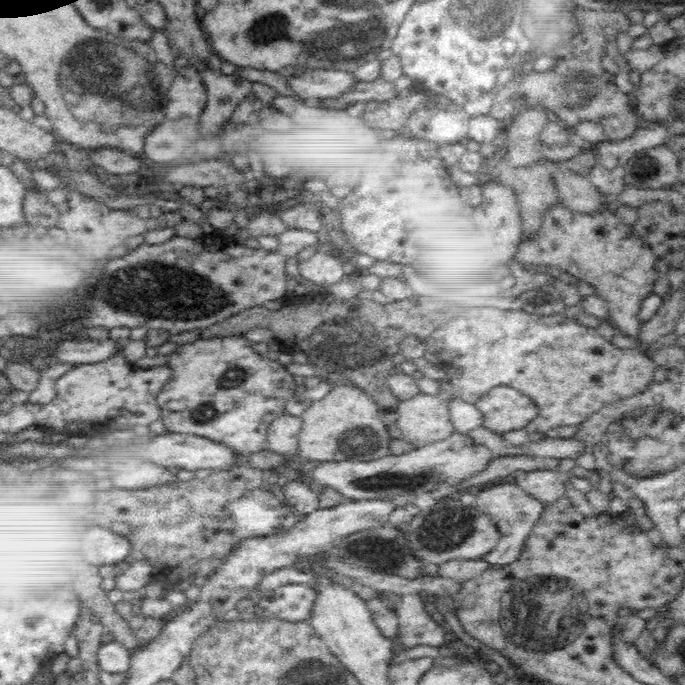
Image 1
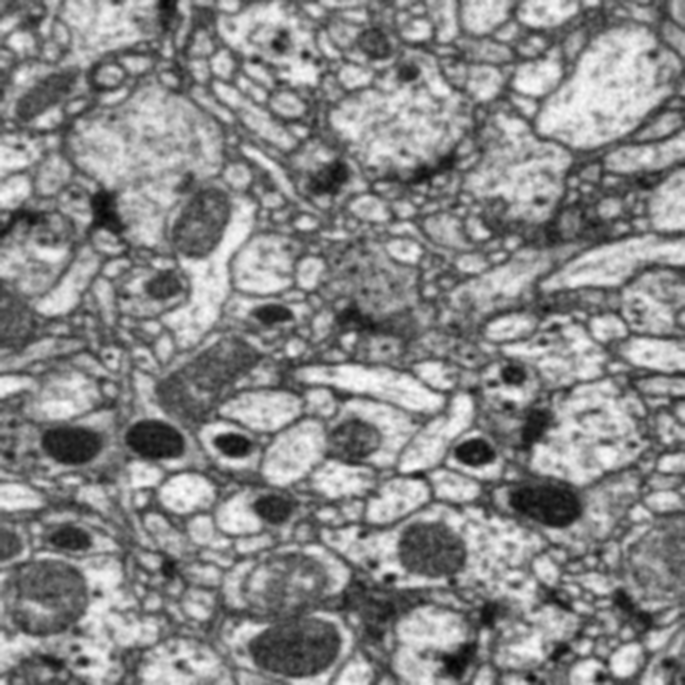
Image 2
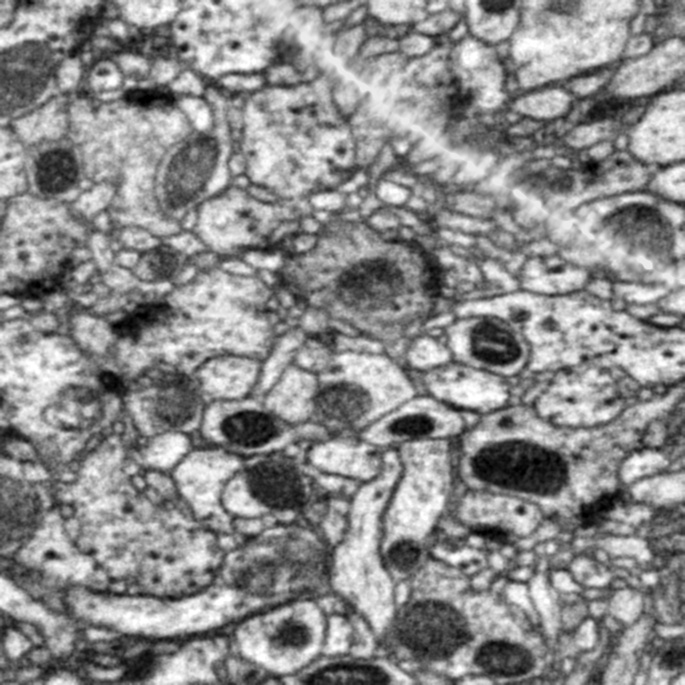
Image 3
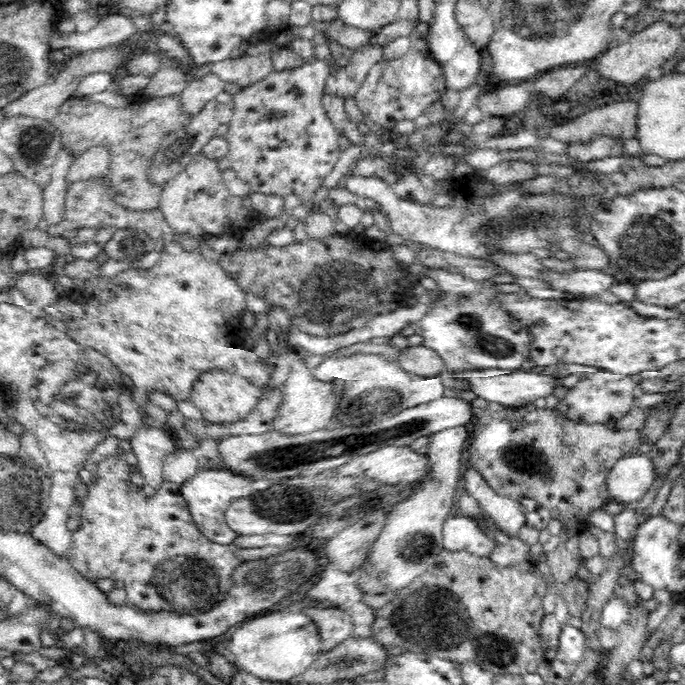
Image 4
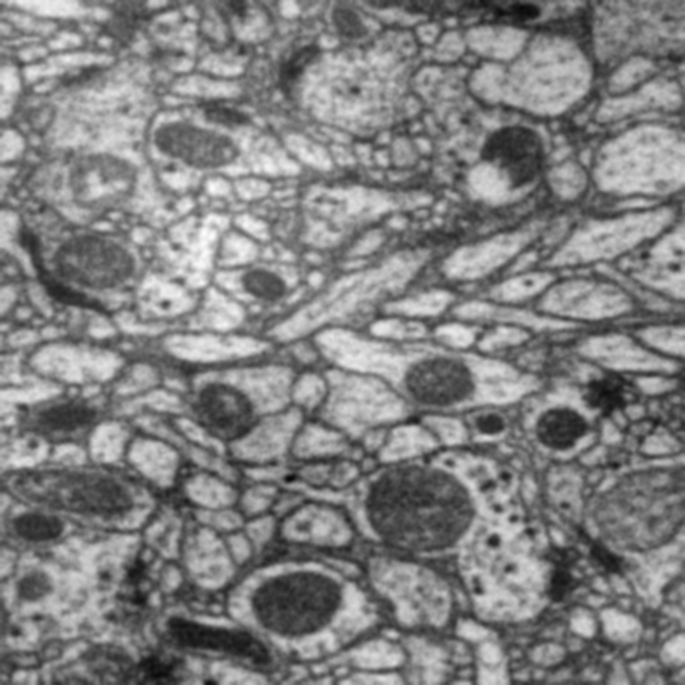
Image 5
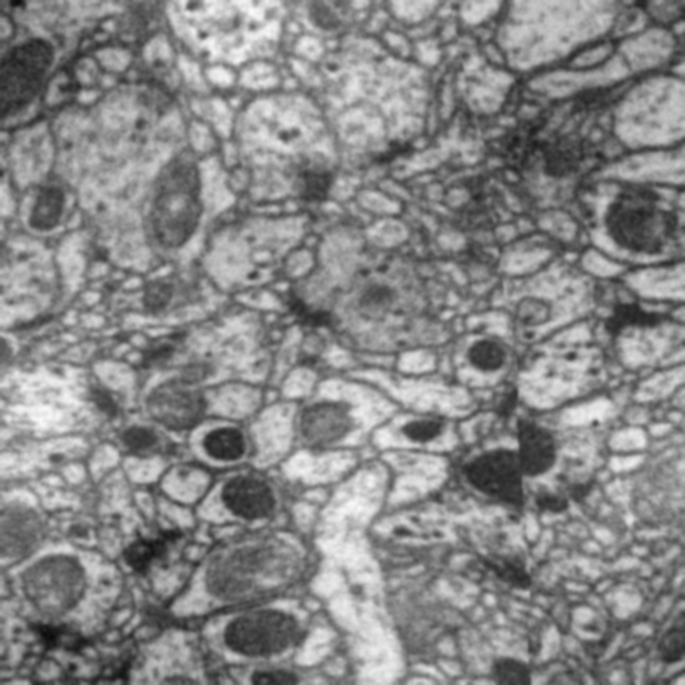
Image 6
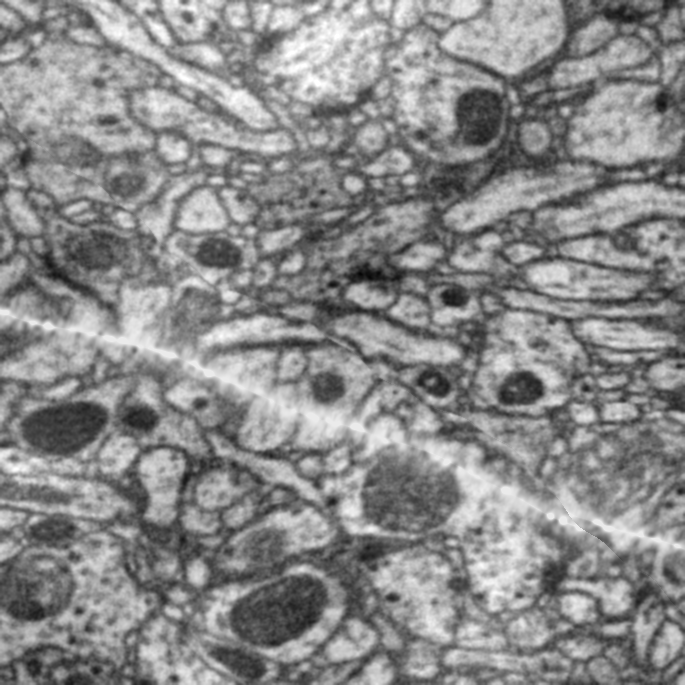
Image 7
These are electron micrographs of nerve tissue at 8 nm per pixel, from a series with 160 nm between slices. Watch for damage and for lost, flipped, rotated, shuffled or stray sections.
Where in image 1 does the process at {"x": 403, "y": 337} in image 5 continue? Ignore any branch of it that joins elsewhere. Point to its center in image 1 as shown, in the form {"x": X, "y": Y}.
{"x": 282, "y": 434}

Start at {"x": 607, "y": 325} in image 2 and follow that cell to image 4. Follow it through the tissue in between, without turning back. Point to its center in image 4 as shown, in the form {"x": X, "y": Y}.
{"x": 683, "y": 286}

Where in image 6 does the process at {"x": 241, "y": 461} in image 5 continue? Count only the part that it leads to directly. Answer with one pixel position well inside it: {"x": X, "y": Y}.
{"x": 272, "y": 430}

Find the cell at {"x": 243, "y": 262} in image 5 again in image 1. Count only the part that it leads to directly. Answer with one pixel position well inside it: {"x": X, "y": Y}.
{"x": 496, "y": 221}

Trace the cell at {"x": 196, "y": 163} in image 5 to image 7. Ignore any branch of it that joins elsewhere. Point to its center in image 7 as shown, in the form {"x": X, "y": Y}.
{"x": 159, "y": 109}

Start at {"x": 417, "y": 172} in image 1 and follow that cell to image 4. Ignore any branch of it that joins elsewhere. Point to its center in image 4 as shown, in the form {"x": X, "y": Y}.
{"x": 280, "y": 136}

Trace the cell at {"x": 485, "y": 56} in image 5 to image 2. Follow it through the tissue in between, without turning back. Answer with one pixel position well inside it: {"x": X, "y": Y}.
{"x": 538, "y": 78}

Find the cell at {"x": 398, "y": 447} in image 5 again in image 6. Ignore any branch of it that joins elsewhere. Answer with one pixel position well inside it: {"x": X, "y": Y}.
{"x": 350, "y": 580}

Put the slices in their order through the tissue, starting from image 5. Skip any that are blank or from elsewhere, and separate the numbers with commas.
5, 7, 2, 6, 3, 4, 1

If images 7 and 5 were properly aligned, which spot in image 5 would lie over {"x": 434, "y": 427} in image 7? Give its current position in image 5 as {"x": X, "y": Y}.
{"x": 457, "y": 446}

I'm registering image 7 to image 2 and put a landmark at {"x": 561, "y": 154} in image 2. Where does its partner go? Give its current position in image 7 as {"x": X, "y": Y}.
{"x": 486, "y": 71}

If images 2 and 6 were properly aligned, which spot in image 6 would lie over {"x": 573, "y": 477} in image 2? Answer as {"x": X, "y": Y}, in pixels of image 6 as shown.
{"x": 541, "y": 414}

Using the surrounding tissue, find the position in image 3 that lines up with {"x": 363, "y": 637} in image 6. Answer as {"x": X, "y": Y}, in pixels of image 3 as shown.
{"x": 379, "y": 637}

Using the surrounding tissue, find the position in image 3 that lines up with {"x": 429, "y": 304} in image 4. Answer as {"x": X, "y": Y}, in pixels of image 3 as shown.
{"x": 451, "y": 305}

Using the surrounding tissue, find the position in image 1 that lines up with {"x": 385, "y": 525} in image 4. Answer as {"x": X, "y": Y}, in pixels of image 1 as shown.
{"x": 359, "y": 580}

